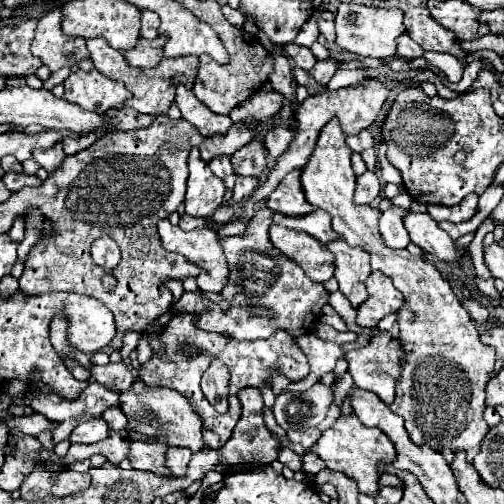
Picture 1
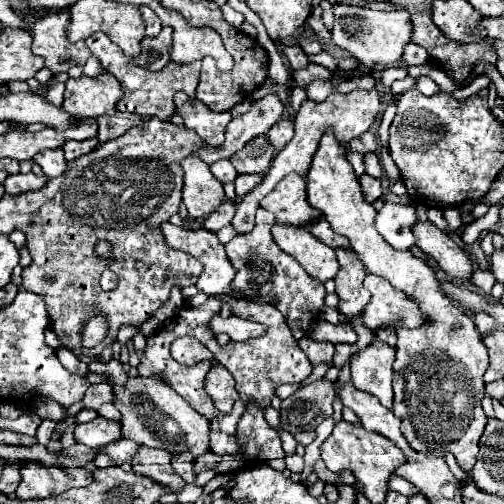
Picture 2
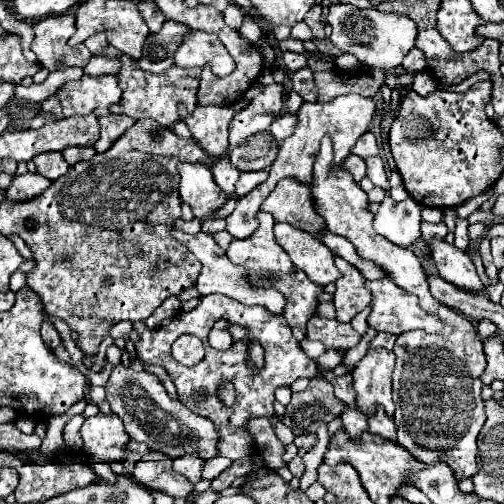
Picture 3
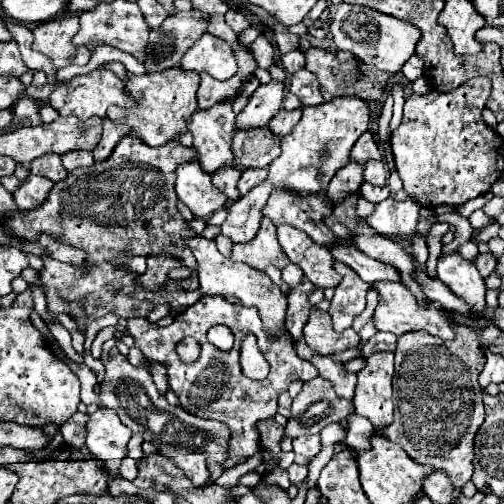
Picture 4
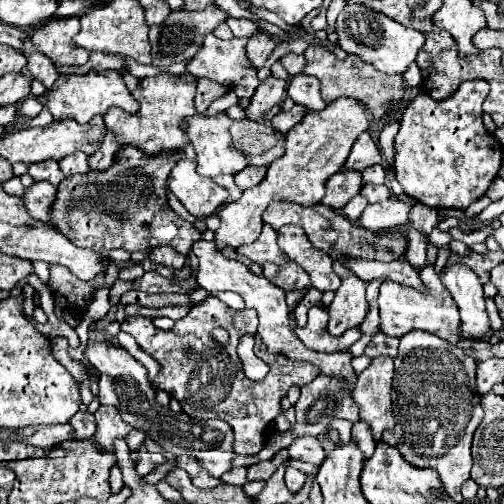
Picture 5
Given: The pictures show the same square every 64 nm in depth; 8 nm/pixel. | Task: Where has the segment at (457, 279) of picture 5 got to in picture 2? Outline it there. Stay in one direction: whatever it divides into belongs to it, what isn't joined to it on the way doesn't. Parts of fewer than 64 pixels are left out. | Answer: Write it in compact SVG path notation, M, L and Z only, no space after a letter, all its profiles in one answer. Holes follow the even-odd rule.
M430 220L414 222L412 234L416 238L416 246L424 250L428 256L432 256L446 274L464 280L472 278L472 262L468 254Z

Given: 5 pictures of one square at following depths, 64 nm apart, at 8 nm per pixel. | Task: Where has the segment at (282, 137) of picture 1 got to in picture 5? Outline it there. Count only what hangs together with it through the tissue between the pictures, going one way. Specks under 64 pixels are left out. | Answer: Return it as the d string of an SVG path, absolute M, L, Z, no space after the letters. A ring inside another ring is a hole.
M296 104L292 110L288 110L288 112L284 112L284 110L280 110L270 122L272 122L272 126L280 132L280 134L286 134L292 126L296 126L302 118L304 118L304 114L306 114L306 110L300 106L300 104Z

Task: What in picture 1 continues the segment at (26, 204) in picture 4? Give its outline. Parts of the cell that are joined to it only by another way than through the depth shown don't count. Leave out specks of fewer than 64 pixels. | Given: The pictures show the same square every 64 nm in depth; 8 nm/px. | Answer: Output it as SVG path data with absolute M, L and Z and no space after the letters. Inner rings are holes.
M4 174L4 184L12 190L12 192L16 192L16 190L22 190L24 186L40 186L42 184L42 180L38 178L38 176L28 176L28 174Z

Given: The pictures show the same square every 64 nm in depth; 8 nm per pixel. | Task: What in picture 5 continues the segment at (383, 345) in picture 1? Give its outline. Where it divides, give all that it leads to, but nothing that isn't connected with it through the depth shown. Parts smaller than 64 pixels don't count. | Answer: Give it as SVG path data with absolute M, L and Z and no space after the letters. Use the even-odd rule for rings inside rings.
M390 356L372 358L370 366L358 374L352 392L352 398L360 408L360 418L370 424L374 440L380 440L382 432L392 430L396 424L392 416L392 376L394 362Z

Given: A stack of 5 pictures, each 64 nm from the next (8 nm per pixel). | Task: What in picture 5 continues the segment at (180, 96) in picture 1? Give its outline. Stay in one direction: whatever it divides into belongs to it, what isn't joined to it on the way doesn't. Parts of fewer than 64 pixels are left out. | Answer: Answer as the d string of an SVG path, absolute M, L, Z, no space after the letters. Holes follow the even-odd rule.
M218 112L212 116L204 116L204 114L194 114L188 124L188 138L196 150L196 162L198 162L198 174L200 176L220 176L220 174L236 174L240 170L244 170L248 164L244 160L244 156L232 146L232 136L230 136L230 126L232 126L232 118L226 112Z

